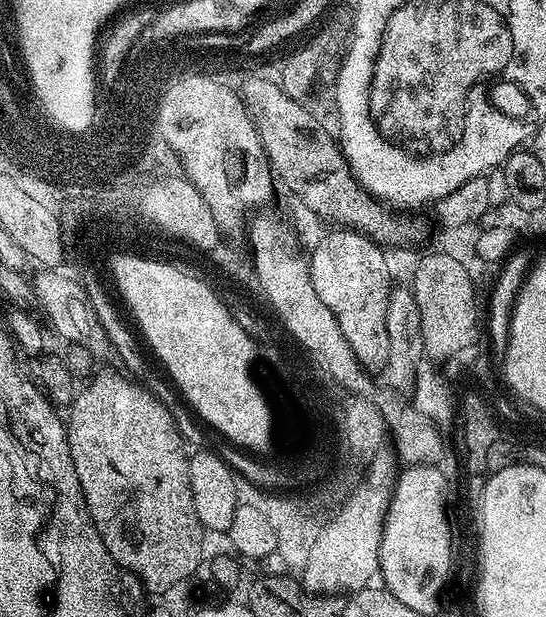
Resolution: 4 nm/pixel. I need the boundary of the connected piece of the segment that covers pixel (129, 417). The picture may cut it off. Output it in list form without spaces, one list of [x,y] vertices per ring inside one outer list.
[[[103,371],[95,380],[90,380],[87,383],[87,390],[83,393],[82,399],[79,399],[78,407],[75,407],[74,422],[69,426],[69,433],[67,440],[69,441],[69,453],[73,457],[73,465],[79,468],[79,478],[83,481],[81,484],[81,493],[85,497],[85,505],[89,509],[91,514],[91,520],[93,525],[97,529],[97,533],[101,533],[101,541],[105,541],[105,549],[109,549],[109,553],[113,557],[113,561],[117,564],[124,572],[131,572],[140,578],[140,581],[145,587],[149,589],[157,589],[164,593],[170,590],[171,587],[177,587],[188,582],[190,575],[194,573],[199,567],[199,562],[203,559],[203,538],[205,538],[205,532],[203,526],[199,524],[199,518],[197,517],[197,509],[193,509],[193,489],[189,485],[189,450],[187,451],[188,444],[185,442],[183,435],[178,431],[178,427],[175,424],[174,417],[171,415],[171,408],[166,402],[155,397],[147,387],[138,387],[138,382],[132,381],[126,374],[120,373],[121,375],[114,375],[111,371]]]

